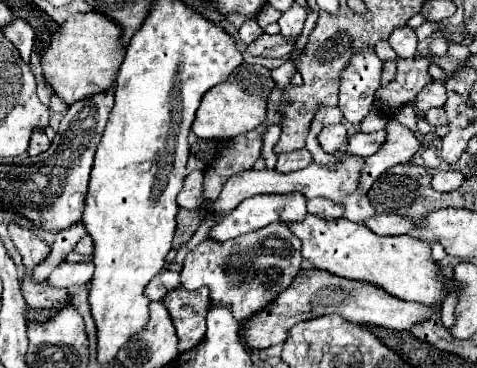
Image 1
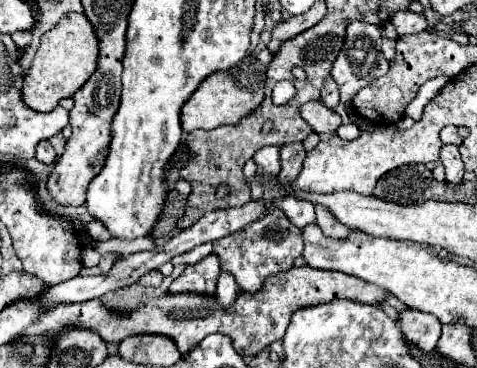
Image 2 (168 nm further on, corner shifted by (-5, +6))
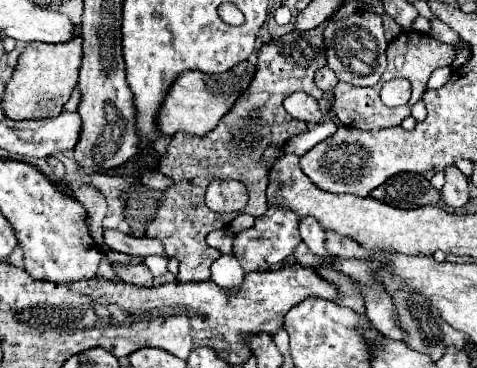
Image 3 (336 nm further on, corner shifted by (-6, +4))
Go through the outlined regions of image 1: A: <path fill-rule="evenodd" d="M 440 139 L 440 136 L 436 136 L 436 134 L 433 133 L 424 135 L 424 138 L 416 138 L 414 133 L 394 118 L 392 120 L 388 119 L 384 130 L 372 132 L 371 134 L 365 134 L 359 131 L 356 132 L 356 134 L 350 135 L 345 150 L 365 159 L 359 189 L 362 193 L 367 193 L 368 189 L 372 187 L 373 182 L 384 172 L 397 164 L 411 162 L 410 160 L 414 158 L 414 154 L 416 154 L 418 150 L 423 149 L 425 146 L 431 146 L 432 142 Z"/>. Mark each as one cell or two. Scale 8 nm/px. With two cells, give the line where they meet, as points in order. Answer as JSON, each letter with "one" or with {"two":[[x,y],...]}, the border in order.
{"A":{"two":[[383,130],[384,138],[381,146],[374,153],[364,158]]}}

